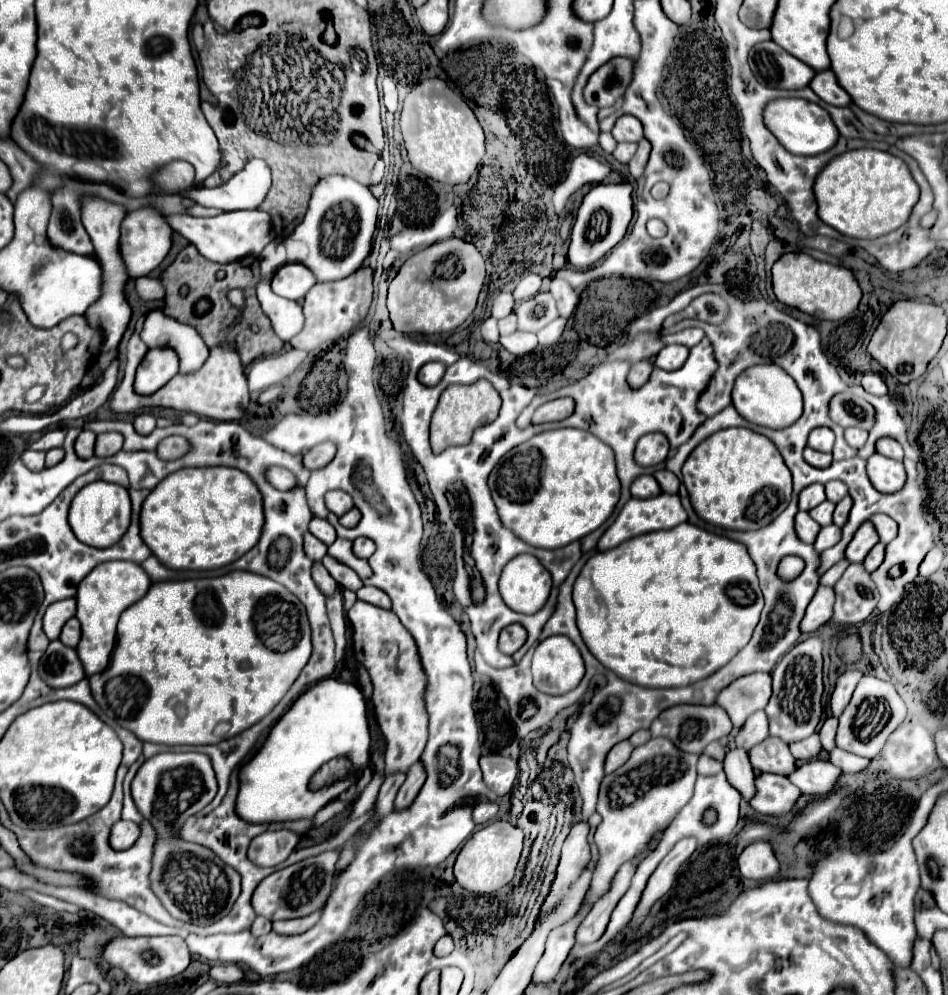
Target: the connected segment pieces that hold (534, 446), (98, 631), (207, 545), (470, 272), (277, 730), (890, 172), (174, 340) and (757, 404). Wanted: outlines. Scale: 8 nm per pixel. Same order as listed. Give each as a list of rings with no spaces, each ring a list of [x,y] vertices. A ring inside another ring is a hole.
[[[579,429],[543,431],[511,449],[489,475],[501,523],[539,549],[561,549],[601,527],[619,501],[611,447]]]
[[[131,561],[101,563],[79,583],[77,595],[75,595],[75,601],[77,601],[75,617],[81,623],[81,641],[77,645],[77,655],[83,663],[87,677],[103,671],[109,665],[111,651],[115,647],[115,627],[119,621],[119,615],[129,605],[139,601],[147,593],[149,585],[151,585],[151,581],[149,581],[147,573]]]
[[[199,467],[167,475],[141,509],[141,539],[169,569],[209,571],[245,555],[261,535],[263,505],[255,483],[239,469]]]
[[[445,239],[415,253],[401,265],[397,277],[389,285],[387,309],[393,329],[399,333],[419,333],[419,335],[447,333],[457,329],[473,313],[477,305],[477,295],[483,287],[483,277],[485,277],[485,259],[479,255],[473,243],[467,243],[463,239]]]
[[[327,677],[327,679],[323,679],[323,681],[319,681],[317,685],[313,683],[307,691],[303,691],[303,695],[289,707],[289,711],[275,723],[275,727],[271,729],[271,733],[269,733],[269,737],[265,739],[265,743],[263,743],[263,747],[257,751],[257,755],[247,763],[247,765],[243,765],[241,769],[239,769],[239,795],[237,795],[237,803],[235,803],[235,811],[237,811],[237,815],[243,819],[243,821],[247,821],[247,823],[281,823],[281,821],[299,821],[299,819],[311,819],[321,807],[325,807],[329,801],[336,799],[341,793],[349,789],[352,785],[356,784],[358,781],[359,772],[365,769],[370,760],[369,755],[369,743],[371,743],[371,737],[369,737],[369,729],[367,729],[367,719],[365,719],[365,701],[363,701],[363,695],[361,695],[361,691],[359,691],[359,687],[357,685],[353,685],[353,683],[341,683],[341,681],[337,681],[335,677]],[[333,757],[349,757],[351,761],[353,761],[353,773],[349,775],[349,777],[345,777],[341,779],[341,781],[336,784],[324,787],[319,791],[319,793],[311,793],[309,791],[309,779],[311,779],[311,775],[323,765],[323,763],[327,763],[327,761],[331,761]]]
[[[855,149],[837,155],[815,179],[813,191],[819,205],[819,219],[823,219],[823,223],[831,225],[841,235],[853,239],[875,239],[899,229],[903,223],[907,223],[915,203],[919,201],[919,185],[915,183],[915,179],[911,179],[907,165],[899,157],[879,149]]]
[[[159,309],[147,315],[141,337],[149,349],[171,347],[177,353],[179,361],[185,365],[185,375],[193,375],[195,371],[199,371],[209,355],[209,347],[193,327],[167,319],[167,315]]]
[[[755,365],[743,371],[733,387],[733,407],[749,423],[769,427],[769,429],[789,427],[803,413],[801,391],[779,365]]]

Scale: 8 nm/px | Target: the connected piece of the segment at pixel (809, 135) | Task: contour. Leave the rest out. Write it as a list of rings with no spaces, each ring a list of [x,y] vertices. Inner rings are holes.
[[[775,99],[765,109],[765,123],[769,131],[779,139],[779,143],[793,155],[819,155],[835,147],[839,131],[823,107],[809,103],[805,99]]]

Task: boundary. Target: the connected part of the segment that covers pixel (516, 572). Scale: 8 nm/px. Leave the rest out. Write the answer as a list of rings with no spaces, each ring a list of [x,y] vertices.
[[[519,555],[511,559],[499,579],[499,593],[503,603],[517,613],[537,613],[551,591],[551,575],[533,555]]]

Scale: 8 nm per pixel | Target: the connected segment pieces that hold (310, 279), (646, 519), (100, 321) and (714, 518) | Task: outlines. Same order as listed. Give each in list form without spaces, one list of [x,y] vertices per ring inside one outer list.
[[[287,263],[283,265],[273,277],[273,291],[285,299],[303,301],[305,293],[317,283],[315,275],[301,263]]]
[[[661,493],[657,497],[649,497],[649,499],[629,499],[623,509],[619,511],[617,519],[611,523],[611,527],[603,533],[603,537],[599,539],[599,545],[597,549],[599,551],[609,551],[617,545],[621,545],[623,541],[627,539],[633,539],[637,535],[643,535],[643,533],[651,533],[651,531],[661,531],[661,529],[671,529],[679,523],[685,523],[687,521],[687,513],[679,501],[679,495],[667,495],[667,493]]]
[[[83,199],[83,225],[91,237],[91,243],[95,247],[95,259],[101,265],[101,297],[87,309],[85,319],[93,329],[101,329],[103,333],[103,347],[101,353],[109,353],[119,347],[119,341],[123,333],[127,331],[127,325],[131,321],[131,307],[125,297],[125,285],[129,281],[125,261],[119,251],[119,225],[125,217],[125,209],[115,203],[107,203],[103,199]]]
[[[723,429],[699,443],[683,465],[683,483],[695,513],[721,529],[755,531],[781,515],[791,499],[791,471],[777,447],[751,429]]]

